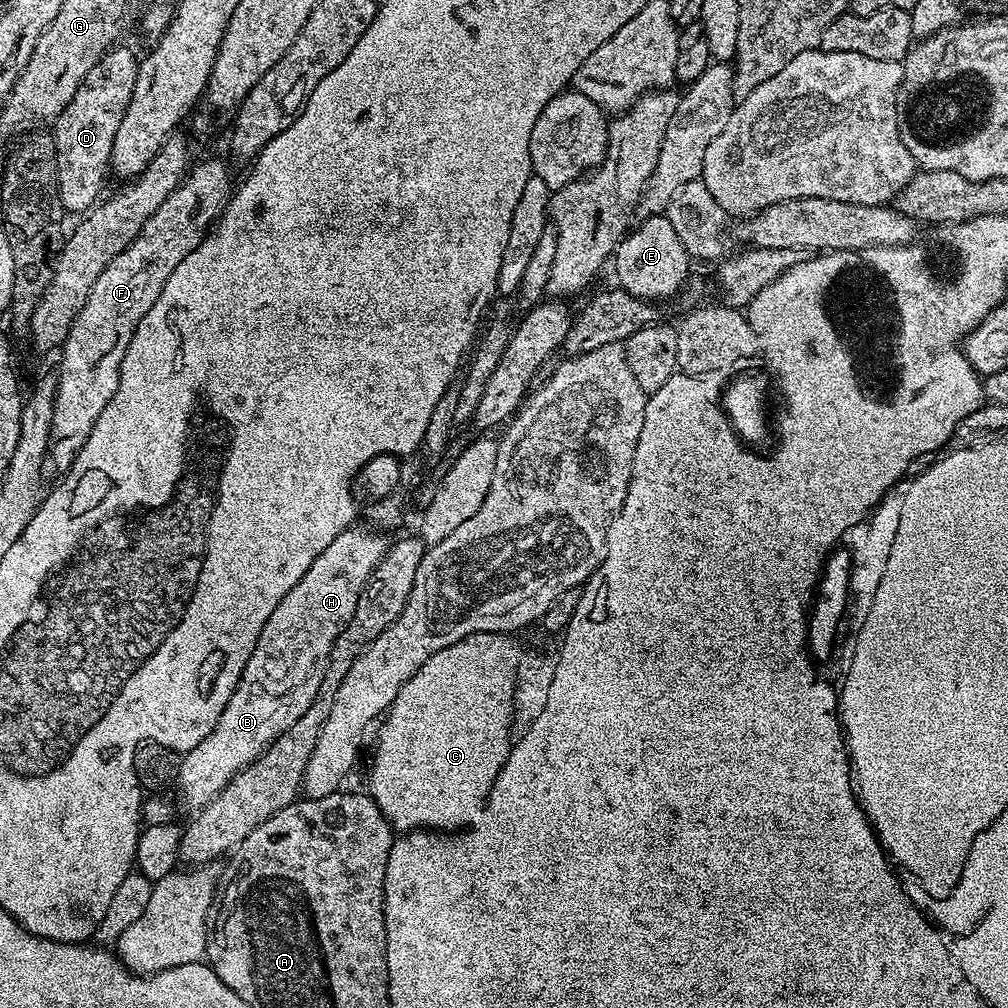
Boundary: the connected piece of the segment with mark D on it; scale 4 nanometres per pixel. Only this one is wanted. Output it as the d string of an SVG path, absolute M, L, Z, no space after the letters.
M118 47L108 48L54 121L58 194L64 210L73 208L79 214L87 213L101 199L104 179L110 176L114 134L118 134L122 114L126 114L126 106L130 106L138 67L138 56L128 48Z

